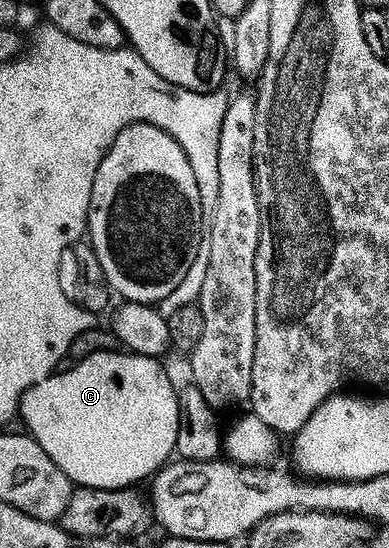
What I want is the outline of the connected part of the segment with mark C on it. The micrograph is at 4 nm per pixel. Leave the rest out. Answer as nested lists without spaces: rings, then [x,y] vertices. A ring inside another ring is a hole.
[[[98,351],[89,357],[79,358],[75,362],[73,369],[67,367],[61,368],[59,371],[51,373],[46,379],[42,379],[38,383],[34,383],[24,394],[20,400],[19,420],[24,420],[23,428],[35,439],[42,447],[42,451],[46,451],[46,455],[50,455],[50,459],[54,459],[54,463],[64,472],[70,480],[77,486],[85,485],[86,487],[98,487],[99,489],[126,489],[135,486],[136,481],[151,478],[156,470],[161,468],[173,456],[176,440],[178,439],[178,427],[180,426],[180,398],[178,396],[177,386],[172,386],[172,381],[168,378],[166,370],[160,366],[161,362],[155,357],[143,357],[137,353],[121,351],[111,353],[110,351]]]

